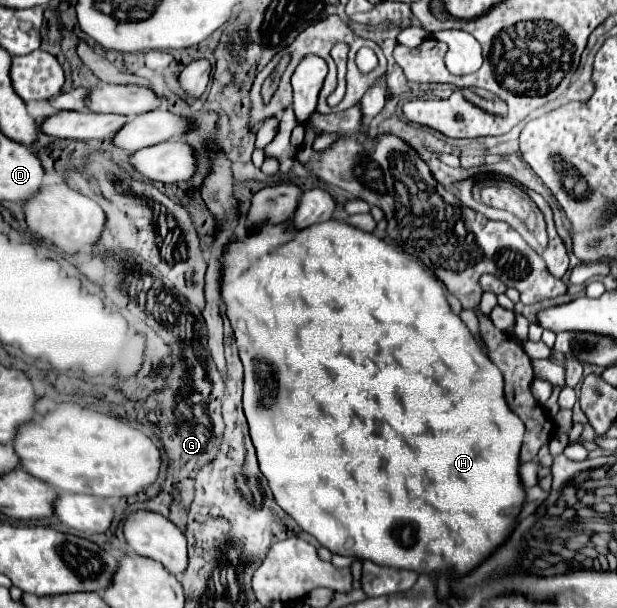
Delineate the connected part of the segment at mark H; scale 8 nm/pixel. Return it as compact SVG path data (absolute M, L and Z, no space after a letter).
M329 220L323 224L315 224L311 228L303 228L297 230L291 222L283 222L283 224L265 224L263 228L255 230L255 232L247 232L243 228L243 224L239 224L233 232L231 242L225 246L223 250L223 258L221 258L221 300L225 304L225 314L231 322L233 334L235 334L235 342L239 348L239 356L241 362L245 366L245 390L243 390L243 410L245 410L245 418L249 422L249 432L251 432L251 440L255 444L257 450L257 458L259 458L259 468L263 472L263 476L269 480L269 486L273 490L273 496L277 500L277 504L297 520L297 524L313 534L325 548L329 548L333 554L343 554L343 556L357 556L363 560L373 560L377 564L383 566L395 566L395 568L407 568L407 570L417 570L419 574L429 574L431 570L447 570L447 568L455 568L459 574L467 574L469 570L473 570L479 560L483 560L487 554L491 554L491 550L495 550L501 542L505 542L505 538L509 536L509 532L515 526L515 518L521 510L525 492L521 488L519 482L519 448L523 442L523 432L525 426L523 422L509 410L505 396L503 396L503 376L499 372L499 368L495 368L495 364L491 360L487 360L485 352L481 350L481 346L477 344L475 336L469 332L469 328L461 322L459 316L453 314L453 310L447 304L445 298L445 288L443 282L437 280L433 276L433 272L429 268L423 268L421 260L415 260L415 256L407 256L407 252L397 250L395 246L387 244L385 240L377 238L375 234L363 232L351 224L343 224L337 220Z

